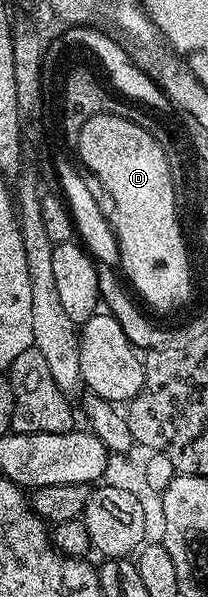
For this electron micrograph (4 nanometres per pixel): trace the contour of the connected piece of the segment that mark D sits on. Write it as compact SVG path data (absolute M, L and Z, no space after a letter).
M97 115L84 121L76 143L83 165L106 186L114 202L112 224L118 237L120 267L129 286L140 299L142 294L143 304L151 303L166 311L190 295L190 255L188 245L178 239L178 227L174 227L174 202L170 195L170 175L166 175L166 159L154 147L151 135L124 117Z

